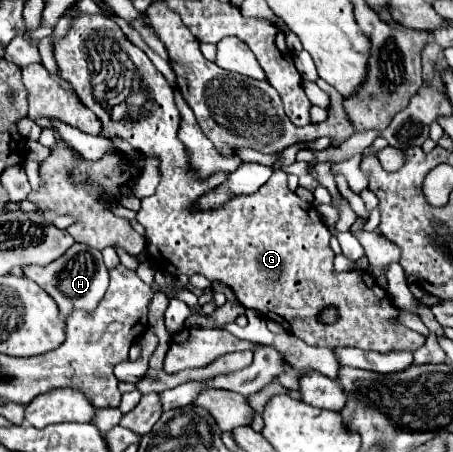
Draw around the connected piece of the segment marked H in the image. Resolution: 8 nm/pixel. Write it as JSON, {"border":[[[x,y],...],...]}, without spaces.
{"border":[[[80,242],[70,246],[66,254],[54,262],[46,266],[22,266],[22,272],[56,300],[64,316],[68,316],[70,310],[94,310],[94,306],[98,306],[98,302],[104,298],[108,286],[108,268],[104,266],[100,250],[94,250]]]}

